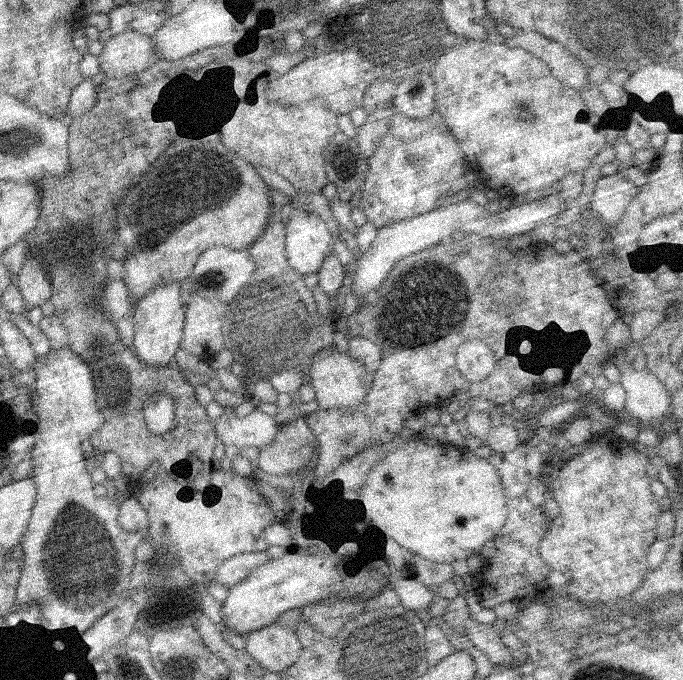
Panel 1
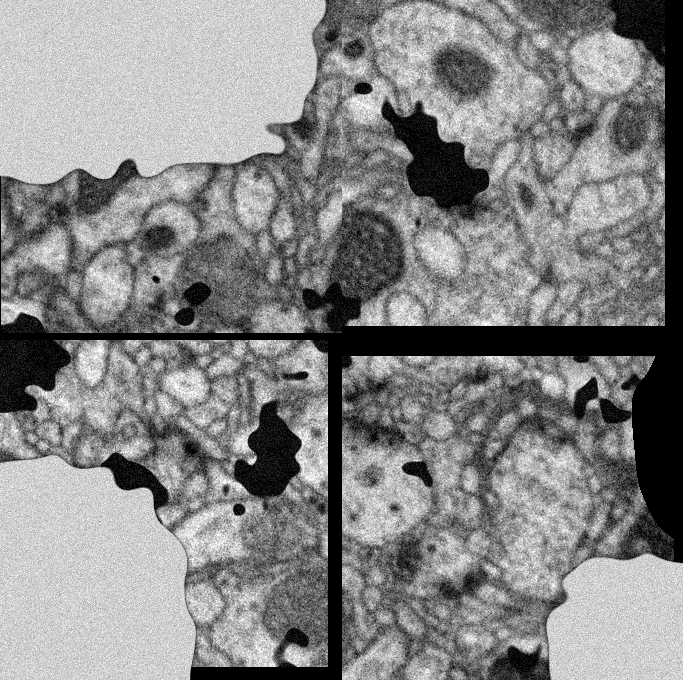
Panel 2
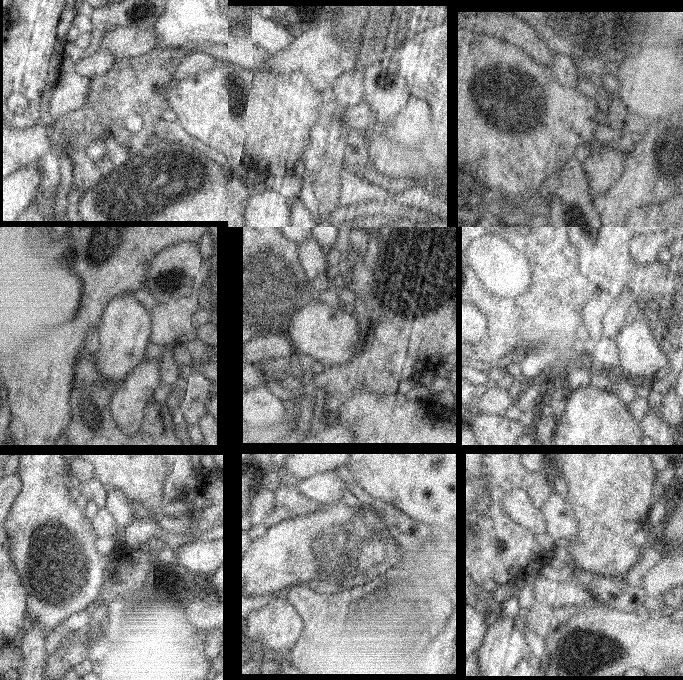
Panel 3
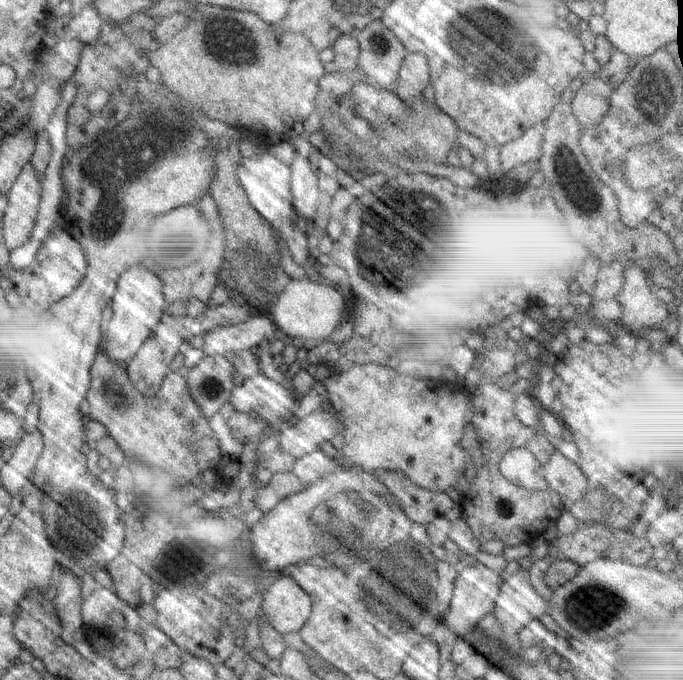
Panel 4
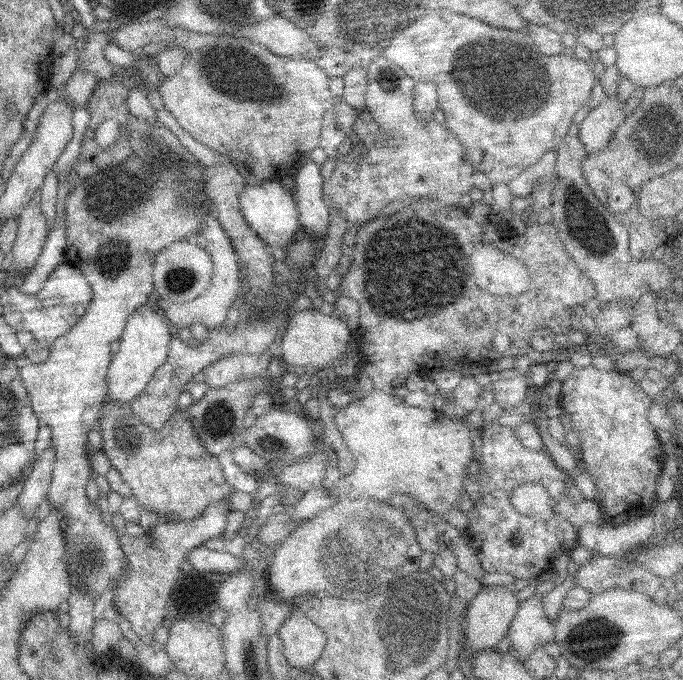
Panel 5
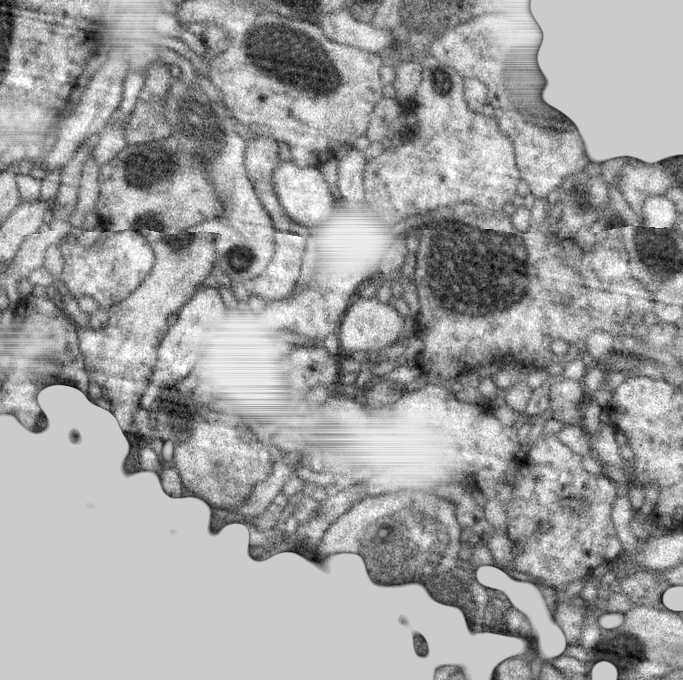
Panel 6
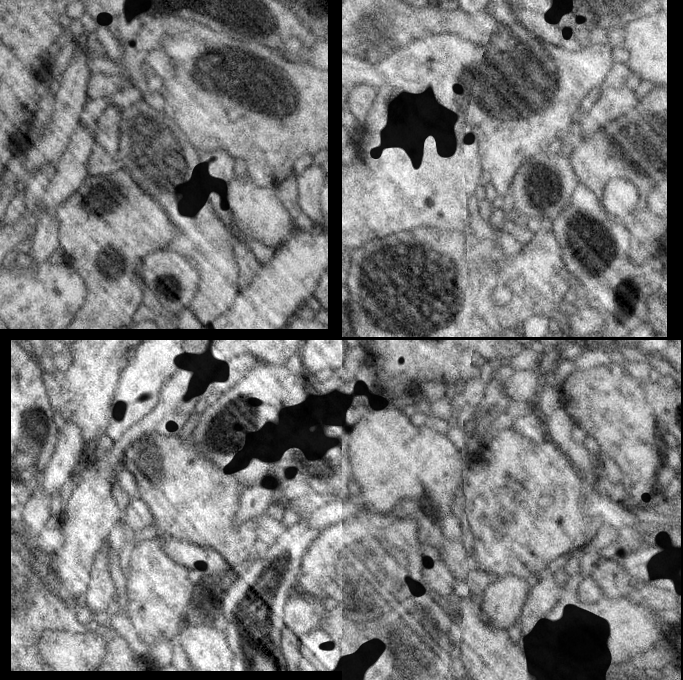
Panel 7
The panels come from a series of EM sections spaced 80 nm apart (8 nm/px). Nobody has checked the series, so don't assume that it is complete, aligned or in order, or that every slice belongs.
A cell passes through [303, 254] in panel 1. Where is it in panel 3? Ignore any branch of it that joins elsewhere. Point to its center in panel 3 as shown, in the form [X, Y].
[268, 215]

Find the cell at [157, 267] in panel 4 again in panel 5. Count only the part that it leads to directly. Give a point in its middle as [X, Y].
[209, 310]

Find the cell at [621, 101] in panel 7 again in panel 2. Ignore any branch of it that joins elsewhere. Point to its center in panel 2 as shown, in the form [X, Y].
[550, 153]

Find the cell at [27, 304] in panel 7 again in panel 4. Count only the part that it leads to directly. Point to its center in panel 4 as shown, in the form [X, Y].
[58, 269]

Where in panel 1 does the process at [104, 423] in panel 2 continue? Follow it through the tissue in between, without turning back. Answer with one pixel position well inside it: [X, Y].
[143, 114]

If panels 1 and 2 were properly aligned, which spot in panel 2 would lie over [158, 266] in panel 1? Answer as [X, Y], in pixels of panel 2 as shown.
[110, 219]

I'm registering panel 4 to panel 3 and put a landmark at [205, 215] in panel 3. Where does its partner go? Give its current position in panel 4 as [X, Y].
[198, 175]

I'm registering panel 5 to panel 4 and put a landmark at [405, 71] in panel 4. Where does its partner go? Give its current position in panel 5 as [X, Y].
[413, 104]

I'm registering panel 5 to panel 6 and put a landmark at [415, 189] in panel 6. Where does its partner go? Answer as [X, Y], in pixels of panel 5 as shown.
[374, 193]

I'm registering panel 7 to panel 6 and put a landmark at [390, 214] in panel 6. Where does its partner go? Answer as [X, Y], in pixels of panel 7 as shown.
[350, 239]

